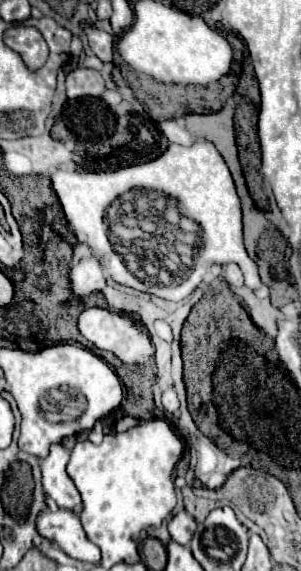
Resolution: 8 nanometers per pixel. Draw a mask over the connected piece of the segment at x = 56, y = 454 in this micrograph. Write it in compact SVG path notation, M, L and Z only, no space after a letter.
M50 445L50 451L46 457L38 459L42 469L42 485L44 491L64 509L70 509L74 513L82 511L82 499L78 497L78 491L74 489L74 483L70 481L66 473L70 451L62 445Z

